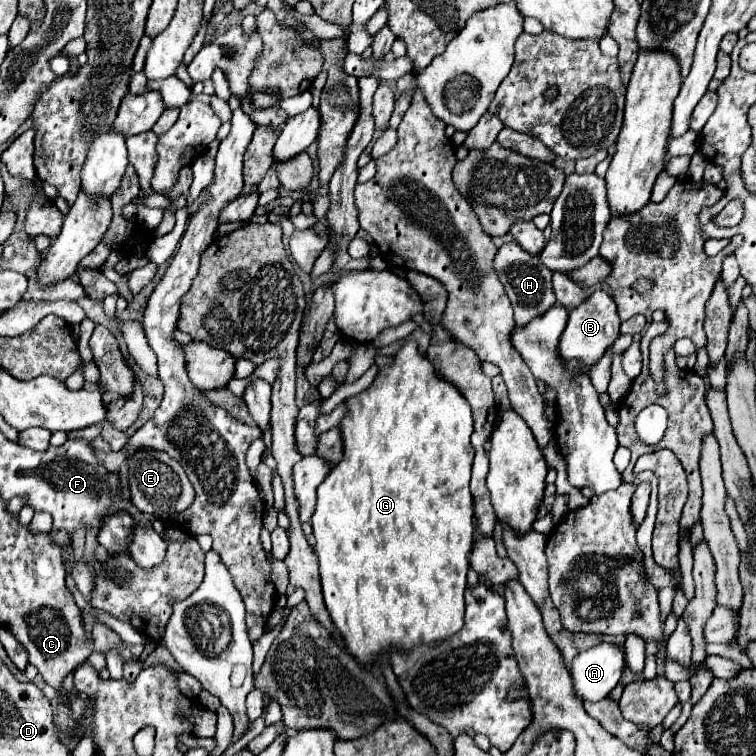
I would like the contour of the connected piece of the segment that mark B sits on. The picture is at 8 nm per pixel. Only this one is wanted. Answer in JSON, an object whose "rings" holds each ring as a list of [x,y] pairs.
{"rings":[[[594,292],[582,306],[574,308],[568,316],[568,324],[558,342],[558,356],[562,360],[578,360],[586,372],[604,356],[606,346],[614,344],[614,330],[620,332],[620,318],[616,302],[606,292]]]}

